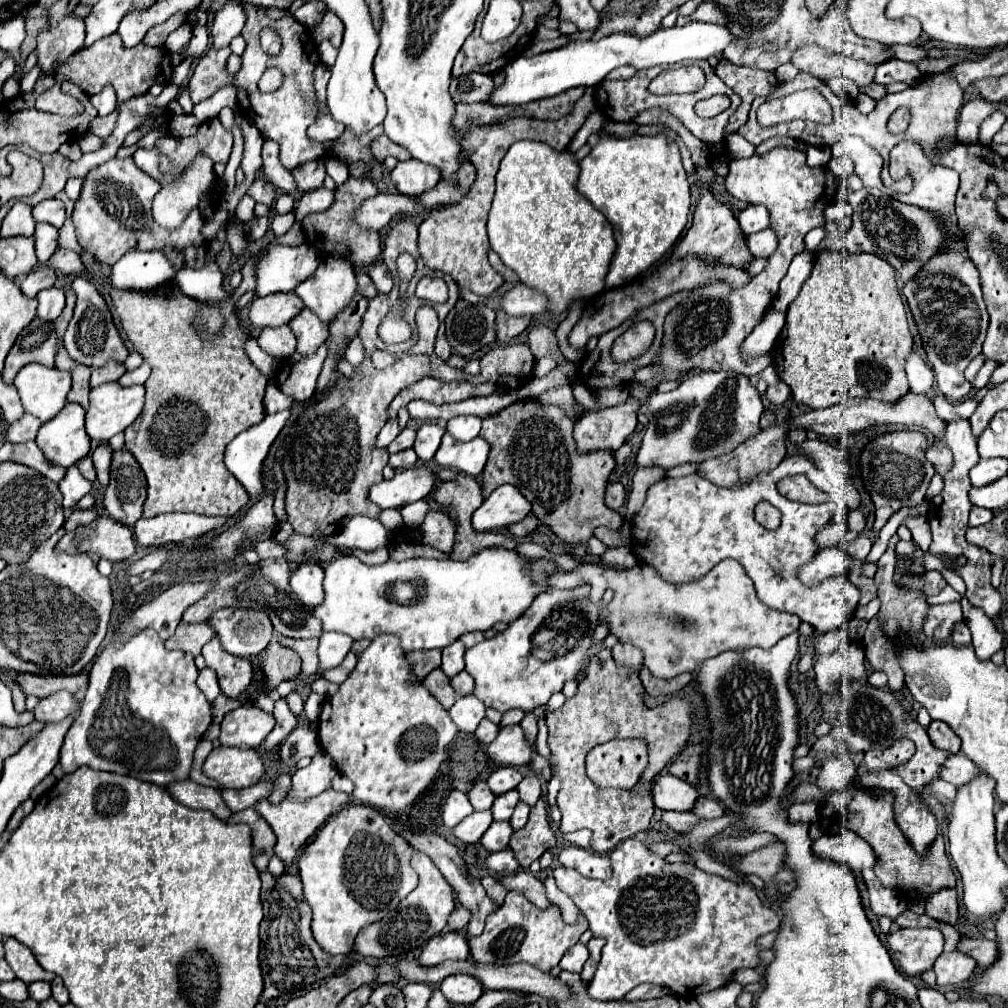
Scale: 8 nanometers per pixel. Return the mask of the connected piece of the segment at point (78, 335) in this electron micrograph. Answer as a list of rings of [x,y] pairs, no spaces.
[[[78,276],[72,282],[72,290],[76,294],[76,308],[74,308],[74,316],[68,324],[68,330],[64,334],[64,346],[70,354],[70,358],[88,368],[100,368],[110,360],[124,362],[128,358],[128,350],[112,322],[112,314],[104,302],[104,298],[98,294],[94,284],[90,280]]]

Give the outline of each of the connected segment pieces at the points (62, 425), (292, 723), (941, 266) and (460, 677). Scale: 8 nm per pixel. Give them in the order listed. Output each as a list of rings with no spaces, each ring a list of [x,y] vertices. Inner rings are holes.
[[[66,404],[58,416],[42,424],[36,444],[46,460],[68,468],[90,452],[90,436],[84,428],[84,416],[86,410],[80,404]]]
[[[280,698],[274,702],[274,718],[276,718],[276,726],[274,730],[270,732],[270,736],[266,738],[266,748],[276,752],[278,750],[278,744],[298,726],[298,716],[292,714],[286,698]]]
[[[946,224],[944,228],[948,230],[946,248],[942,254],[934,256],[934,260],[930,260],[912,282],[904,284],[902,294],[908,298],[918,330],[926,332],[926,342],[922,344],[938,388],[944,396],[966,396],[972,390],[972,384],[966,380],[964,370],[982,352],[988,330],[988,312],[982,300],[978,270],[966,254],[956,224]]]
[[[466,672],[456,674],[450,682],[452,682],[452,686],[454,686],[454,690],[456,690],[458,696],[468,696],[468,694],[474,692],[474,680]]]

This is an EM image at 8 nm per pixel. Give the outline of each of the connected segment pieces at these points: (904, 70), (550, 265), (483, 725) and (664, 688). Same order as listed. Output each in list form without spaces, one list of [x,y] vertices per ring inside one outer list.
[[[890,58],[882,64],[878,64],[878,70],[876,70],[876,80],[878,84],[890,84],[890,82],[896,82],[896,80],[902,80],[902,82],[908,82],[910,86],[916,86],[916,82],[922,78],[922,74],[918,72],[918,68],[910,62],[904,62],[904,60],[896,60],[896,58]]]
[[[534,140],[516,142],[502,158],[496,176],[496,194],[488,216],[490,248],[500,254],[502,262],[518,274],[522,284],[538,288],[548,296],[550,312],[554,314],[568,310],[568,304],[578,296],[590,298],[604,290],[604,276],[616,250],[612,224],[608,224],[604,214],[578,192],[578,176],[580,162],[570,150],[558,152],[546,142]]]
[[[484,718],[484,720],[478,724],[478,728],[476,728],[476,738],[478,738],[480,742],[484,742],[484,744],[490,744],[490,742],[496,738],[498,730],[500,730],[500,728],[498,728],[494,722],[490,722],[488,718]]]
[[[642,666],[640,678],[642,678],[642,684],[644,684],[644,688],[650,696],[662,696],[662,694],[672,694],[672,692],[684,688],[692,680],[692,674],[686,672],[686,674],[680,674],[680,676],[672,678],[672,680],[660,680],[660,678],[652,676],[646,666]]]

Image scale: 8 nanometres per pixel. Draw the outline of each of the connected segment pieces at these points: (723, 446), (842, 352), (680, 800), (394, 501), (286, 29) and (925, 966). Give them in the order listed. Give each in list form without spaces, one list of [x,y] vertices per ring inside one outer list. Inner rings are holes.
[[[708,370],[690,374],[672,392],[654,392],[642,412],[648,414],[650,422],[634,462],[638,468],[660,466],[670,470],[680,464],[700,464],[708,458],[730,454],[736,446],[754,438],[760,432],[764,404],[746,376],[730,370]]]
[[[822,250],[814,254],[814,266],[802,284],[800,296],[790,304],[784,332],[778,338],[778,364],[782,380],[792,388],[792,398],[814,410],[830,408],[850,396],[894,402],[908,392],[906,360],[914,350],[906,306],[898,290],[894,268],[876,254]]]
[[[660,774],[652,788],[654,806],[660,810],[676,810],[688,812],[694,808],[698,800],[698,792],[686,780],[680,780],[672,774]]]
[[[414,466],[396,472],[392,480],[382,480],[370,488],[368,498],[380,508],[404,508],[420,498],[426,498],[436,486],[436,476],[426,466]]]
[[[242,4],[246,12],[246,26],[242,30],[242,36],[246,40],[246,52],[242,54],[242,70],[236,74],[238,84],[238,100],[248,116],[248,120],[260,130],[260,134],[266,140],[274,140],[280,144],[280,160],[288,170],[294,170],[296,166],[310,162],[310,160],[324,160],[334,156],[334,142],[314,142],[308,138],[306,130],[310,124],[318,118],[318,106],[316,106],[316,94],[314,94],[314,70],[318,66],[318,52],[316,44],[310,38],[310,32],[304,24],[294,20],[292,16],[284,16],[280,20],[272,20],[266,14],[266,8],[254,6],[254,4]],[[262,28],[276,28],[282,36],[282,52],[278,56],[268,56],[260,48],[260,30]],[[276,66],[284,72],[286,80],[276,92],[262,94],[258,90],[258,80],[264,74],[266,68]]]
[[[900,928],[888,936],[888,946],[894,952],[894,958],[904,976],[914,978],[924,974],[926,970],[932,970],[936,958],[942,954],[944,936],[940,930],[932,928]]]

